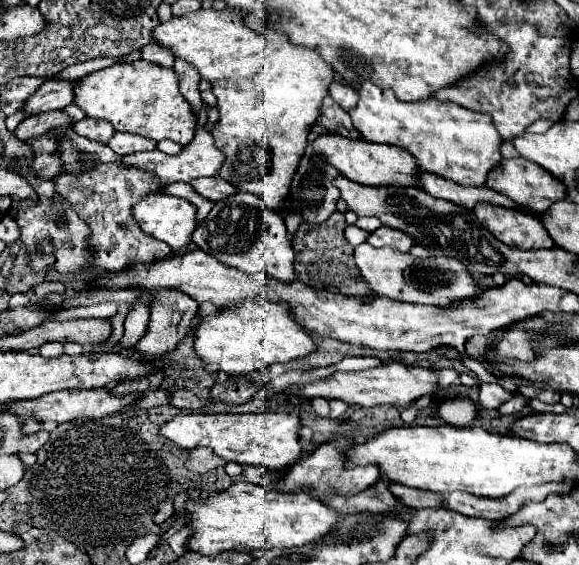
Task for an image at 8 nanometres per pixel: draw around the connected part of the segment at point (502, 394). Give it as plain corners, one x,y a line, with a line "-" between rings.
482,384
480,386
480,406
482,408
498,408
506,400
510,400
510,392
506,392
500,384

